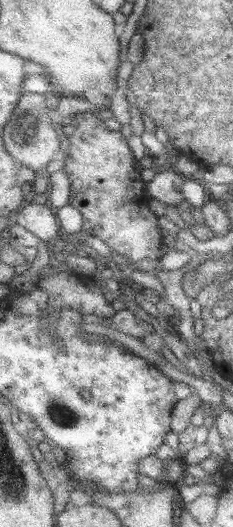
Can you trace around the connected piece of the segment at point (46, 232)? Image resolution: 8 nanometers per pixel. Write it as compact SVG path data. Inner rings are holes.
M27 201L17 212L16 224L39 236L43 241L51 241L62 232L61 222L54 207Z

